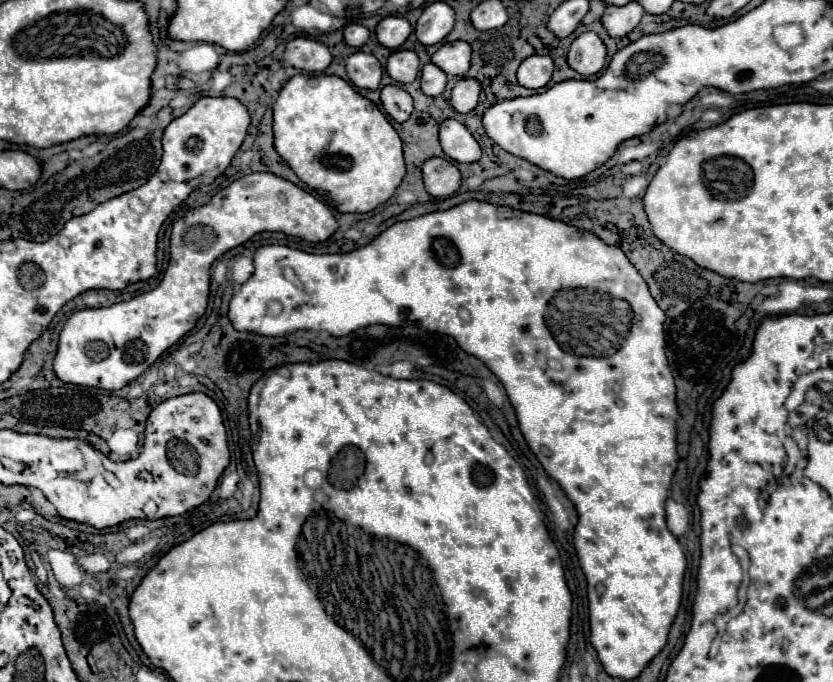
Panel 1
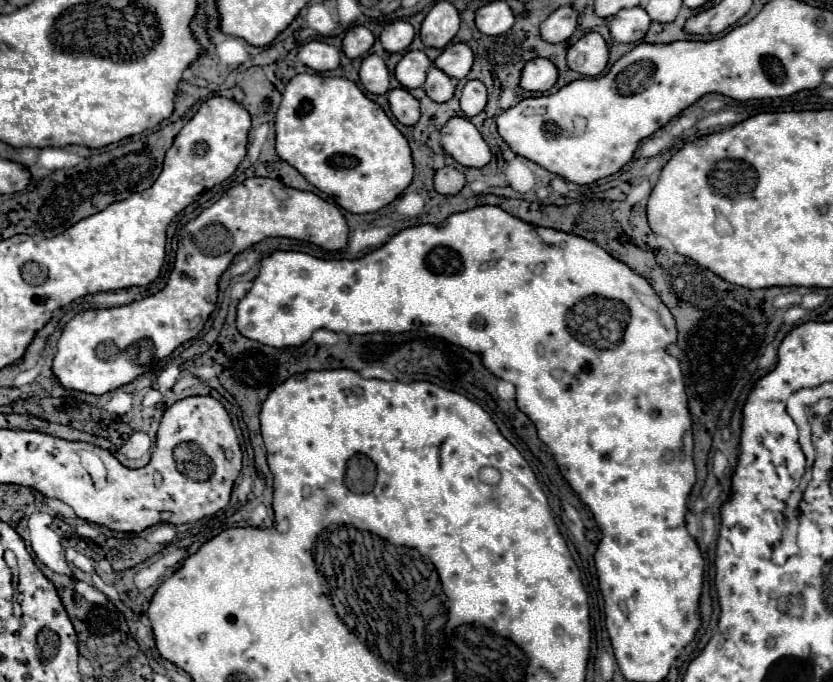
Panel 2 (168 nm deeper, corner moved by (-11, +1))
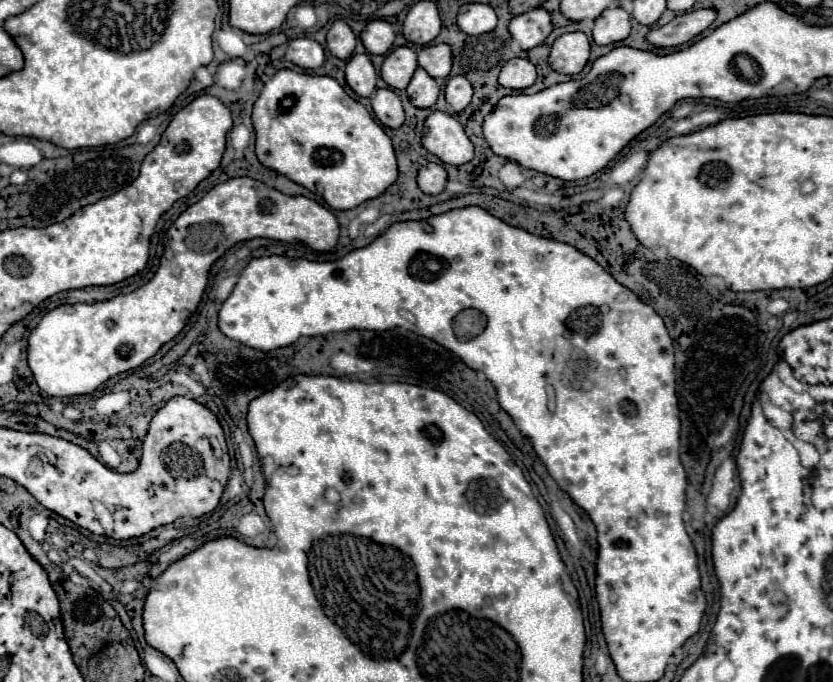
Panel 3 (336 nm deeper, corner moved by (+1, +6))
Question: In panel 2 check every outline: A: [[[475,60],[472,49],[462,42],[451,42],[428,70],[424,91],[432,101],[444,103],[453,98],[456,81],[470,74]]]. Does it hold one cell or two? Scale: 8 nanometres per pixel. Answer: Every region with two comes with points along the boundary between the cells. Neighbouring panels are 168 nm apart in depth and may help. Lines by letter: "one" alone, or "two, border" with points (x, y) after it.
A: two, border (433, 66), (441, 68), (456, 80)

